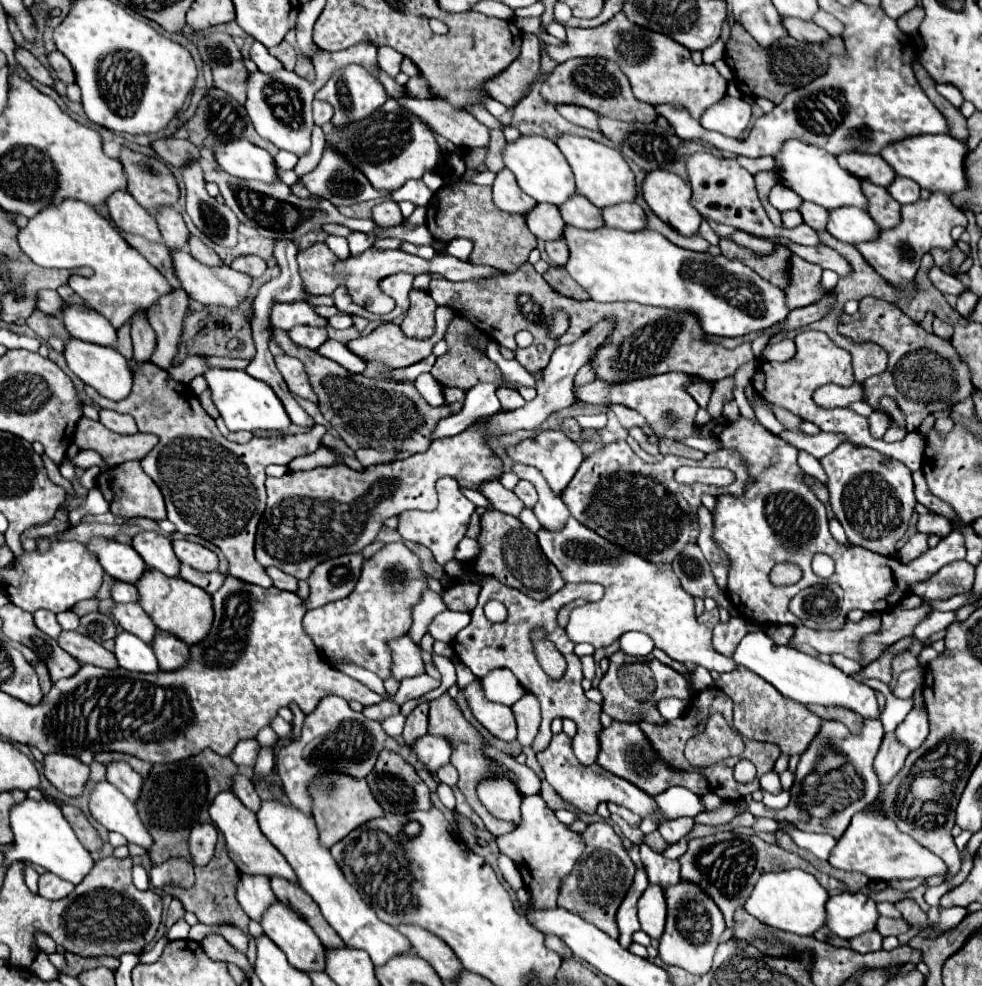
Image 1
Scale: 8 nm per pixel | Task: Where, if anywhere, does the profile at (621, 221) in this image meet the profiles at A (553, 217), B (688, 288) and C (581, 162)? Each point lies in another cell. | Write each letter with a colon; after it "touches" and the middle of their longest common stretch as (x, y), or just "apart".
A: apart
B: touches (624, 230)
C: touches (617, 203)

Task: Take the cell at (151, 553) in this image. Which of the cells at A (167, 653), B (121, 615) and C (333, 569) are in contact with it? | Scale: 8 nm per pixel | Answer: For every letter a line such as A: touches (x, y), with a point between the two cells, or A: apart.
A: apart
B: apart
C: apart

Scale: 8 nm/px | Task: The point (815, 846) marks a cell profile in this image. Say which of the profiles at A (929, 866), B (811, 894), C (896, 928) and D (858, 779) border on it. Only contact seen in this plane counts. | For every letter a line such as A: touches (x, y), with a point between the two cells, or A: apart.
A: touches (831, 849)
B: apart
C: apart
D: touches (810, 831)

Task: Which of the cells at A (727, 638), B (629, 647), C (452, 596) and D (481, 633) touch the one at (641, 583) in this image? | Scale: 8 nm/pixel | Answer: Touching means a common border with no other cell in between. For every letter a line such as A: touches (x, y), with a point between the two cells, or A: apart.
A: touches (715, 648)
B: touches (641, 632)
C: touches (549, 559)
D: touches (591, 581)

